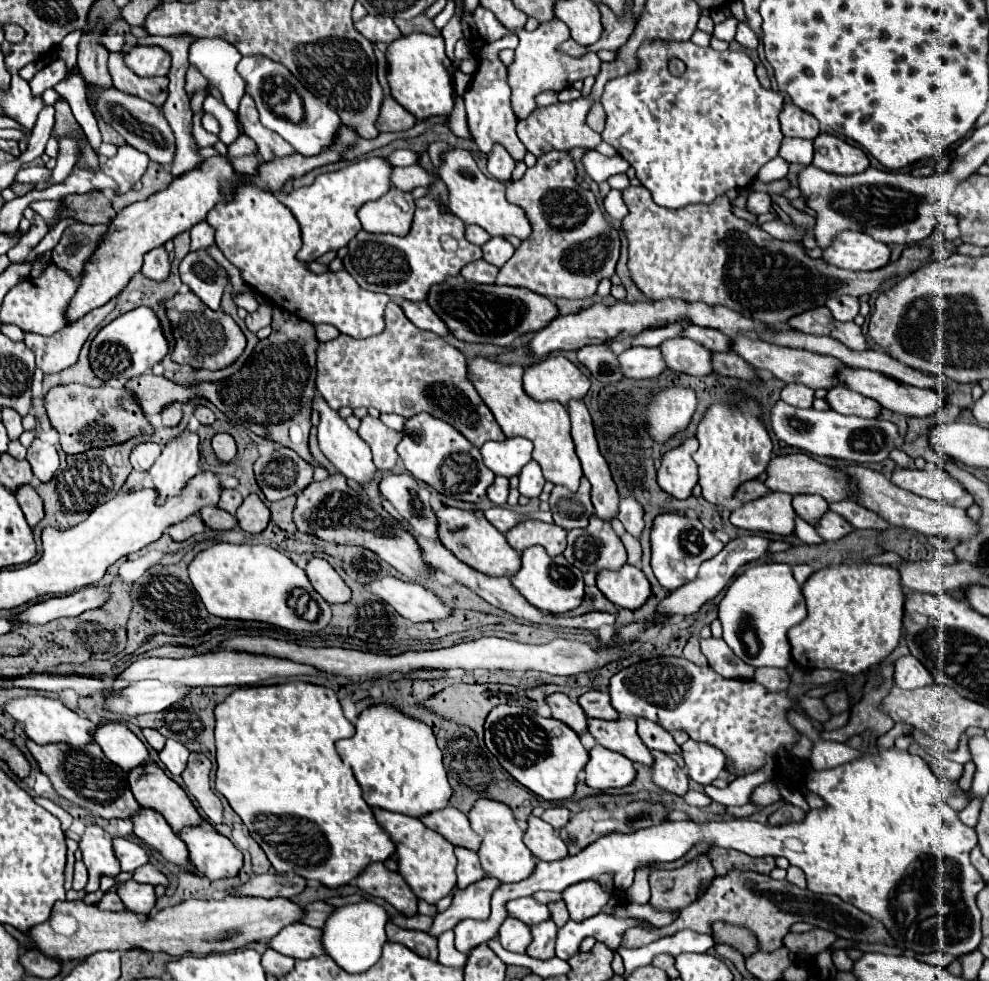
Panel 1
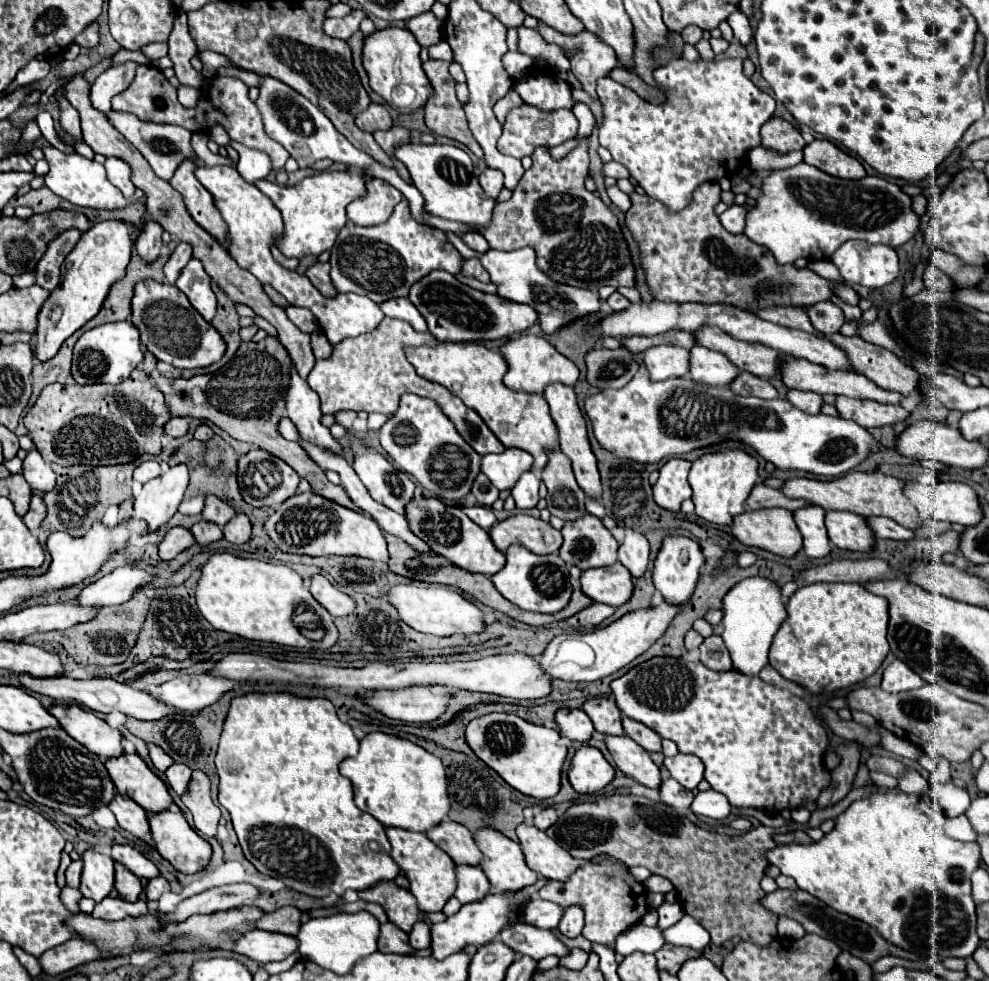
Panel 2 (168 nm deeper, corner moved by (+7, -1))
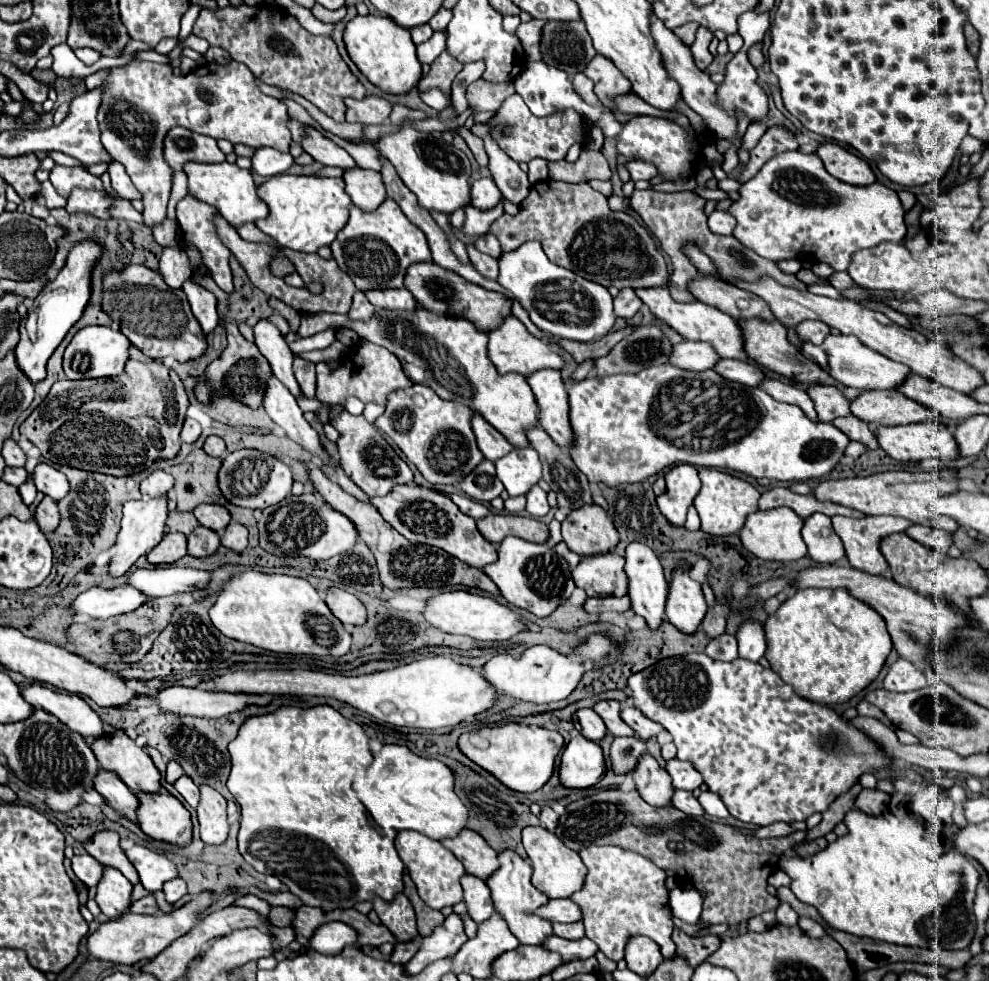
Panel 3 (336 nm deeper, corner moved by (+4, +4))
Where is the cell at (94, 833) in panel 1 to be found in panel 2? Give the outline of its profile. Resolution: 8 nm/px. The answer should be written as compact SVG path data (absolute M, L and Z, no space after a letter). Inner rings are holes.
M92 848L82 856L82 884L80 892L84 898L92 898L94 902L102 902L114 890L114 862L110 856L98 854Z

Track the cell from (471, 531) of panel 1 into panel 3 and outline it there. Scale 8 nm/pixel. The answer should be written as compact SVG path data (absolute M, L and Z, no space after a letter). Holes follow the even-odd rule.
M409 483L409 485L397 485L385 497L371 497L371 503L379 509L383 519L411 543L425 543L431 547L439 547L451 553L453 557L461 559L463 563L469 563L471 567L479 569L497 559L495 545L483 539L483 535L477 529L477 521L461 513L459 507L455 507L455 503L451 503L451 499L443 493Z

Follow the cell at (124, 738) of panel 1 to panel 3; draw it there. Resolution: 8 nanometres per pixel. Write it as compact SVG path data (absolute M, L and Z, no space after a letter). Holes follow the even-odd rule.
M43 685L21 687L21 693L27 703L31 703L35 709L43 709L55 715L71 731L91 739L99 739L103 735L101 717L83 701L83 697L73 693L59 693Z

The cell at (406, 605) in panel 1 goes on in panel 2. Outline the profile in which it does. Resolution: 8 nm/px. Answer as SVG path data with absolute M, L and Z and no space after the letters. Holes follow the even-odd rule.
M398 584L390 590L388 600L398 610L400 618L418 632L452 636L452 634L480 634L486 628L486 614L470 602L460 590L452 586L420 586L420 584Z

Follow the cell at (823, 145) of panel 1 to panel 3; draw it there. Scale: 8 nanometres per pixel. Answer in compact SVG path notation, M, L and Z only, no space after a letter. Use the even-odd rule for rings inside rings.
M821 143L815 153L833 177L849 185L869 185L875 181L869 163L863 157L857 157L847 149L839 147L837 143Z

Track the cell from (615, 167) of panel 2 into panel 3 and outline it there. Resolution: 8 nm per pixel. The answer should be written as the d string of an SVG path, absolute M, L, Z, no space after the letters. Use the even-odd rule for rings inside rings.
M627 161L625 163L627 171L631 173L631 181L639 181L639 179L651 179L657 175L657 169L651 163L643 163L643 161Z

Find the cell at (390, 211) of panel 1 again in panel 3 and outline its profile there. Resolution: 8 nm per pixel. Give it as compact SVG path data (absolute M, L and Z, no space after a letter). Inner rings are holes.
M347 169L343 179L345 191L349 193L353 205L357 205L361 211L375 211L387 199L387 191L383 191L383 179L379 171Z

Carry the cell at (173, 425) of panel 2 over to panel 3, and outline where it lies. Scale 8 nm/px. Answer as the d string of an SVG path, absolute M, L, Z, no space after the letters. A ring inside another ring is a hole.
M187 417L187 419L185 419L185 423L183 423L181 439L183 439L185 443L193 443L193 441L197 441L197 437L199 437L199 435L201 435L201 425L199 425L195 419Z

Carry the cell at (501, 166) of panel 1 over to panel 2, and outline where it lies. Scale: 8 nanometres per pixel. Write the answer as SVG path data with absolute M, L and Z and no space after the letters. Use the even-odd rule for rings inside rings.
M484 170L480 174L480 186L482 186L482 196L486 198L492 198L496 200L500 190L502 190L502 184L504 184L504 176L500 176L500 172L496 170Z

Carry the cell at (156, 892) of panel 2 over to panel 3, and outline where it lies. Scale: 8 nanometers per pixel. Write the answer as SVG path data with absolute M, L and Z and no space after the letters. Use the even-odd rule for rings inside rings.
M179 877L171 879L169 883L165 883L165 885L163 885L163 893L165 893L165 899L167 899L169 903L179 901L179 899L181 899L181 897L187 893L185 881L183 881L183 879L179 879Z

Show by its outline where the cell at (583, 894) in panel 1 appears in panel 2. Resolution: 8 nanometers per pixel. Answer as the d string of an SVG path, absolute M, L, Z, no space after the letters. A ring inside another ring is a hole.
M576 906L566 908L562 922L558 926L560 934L564 934L566 938L576 938L582 934L582 928L584 928L584 912L580 912L580 908Z

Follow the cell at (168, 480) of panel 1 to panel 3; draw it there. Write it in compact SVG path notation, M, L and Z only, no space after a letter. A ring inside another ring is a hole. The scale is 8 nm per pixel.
M157 495L157 497L143 497L139 501L127 501L123 505L123 521L121 531L117 535L117 553L111 559L109 573L111 575L123 575L129 571L129 567L145 553L149 553L165 535L165 523L169 517L169 495Z

